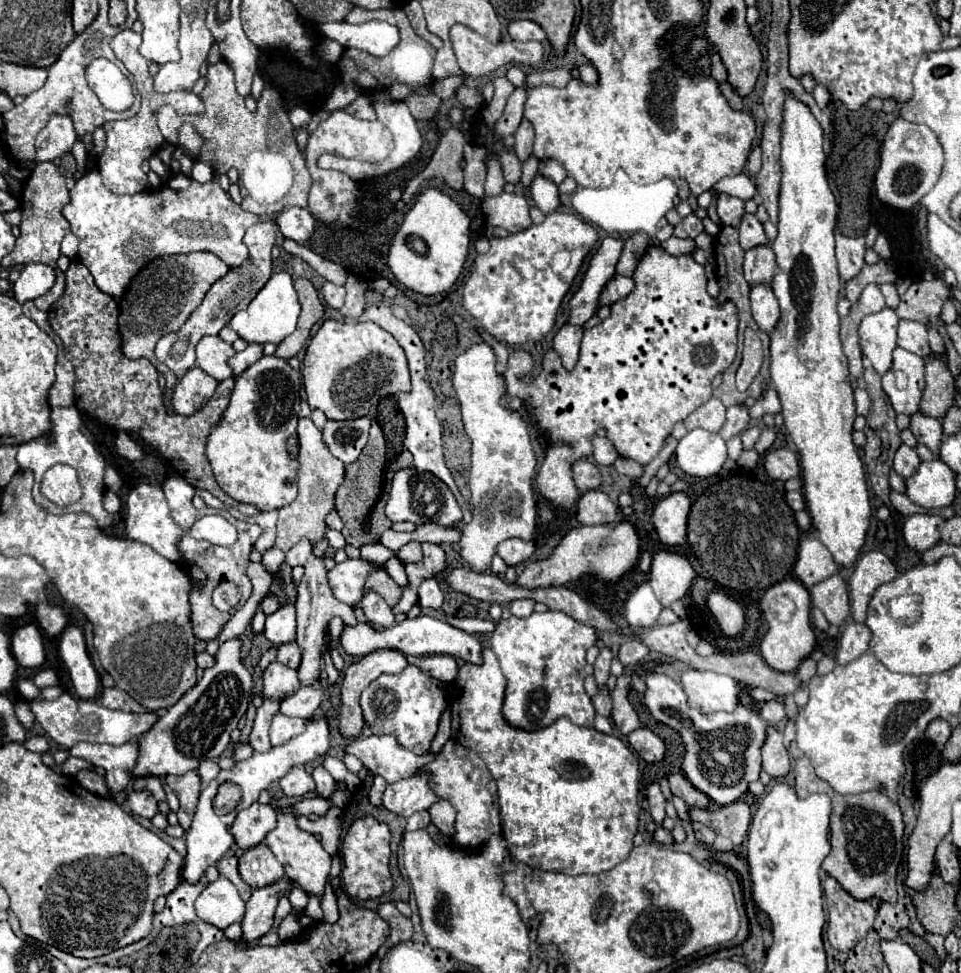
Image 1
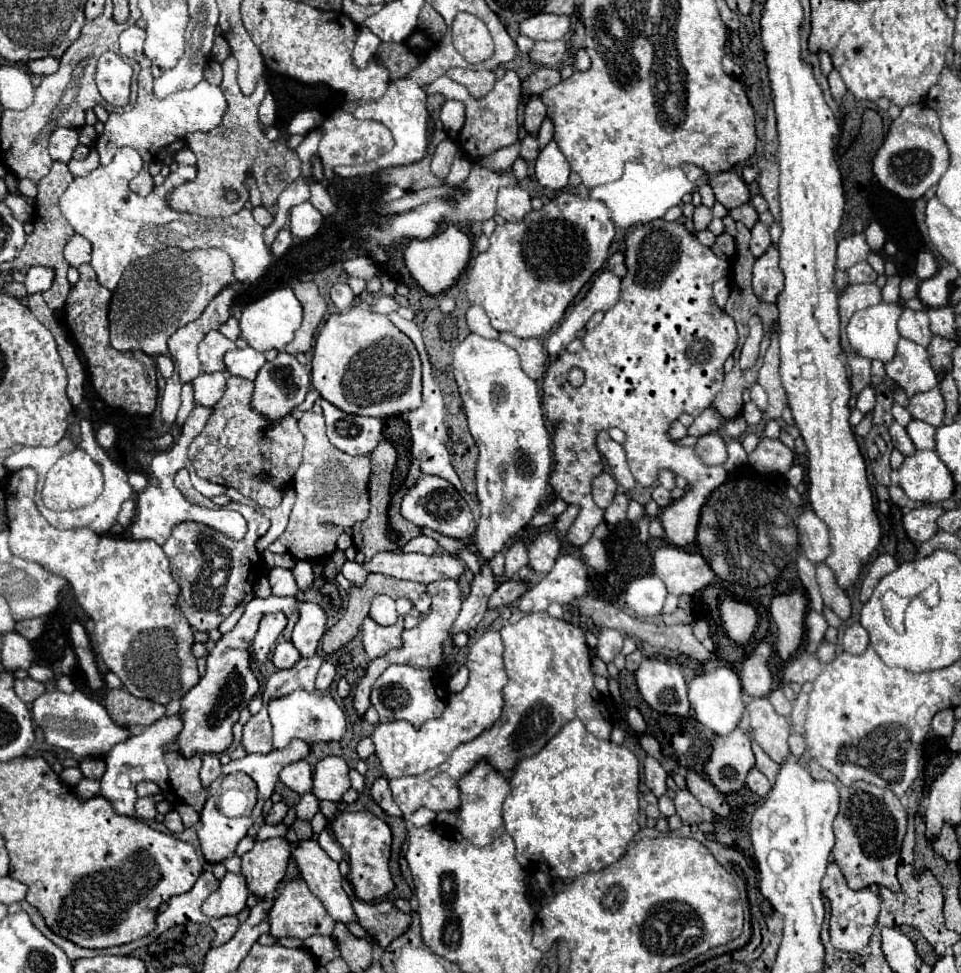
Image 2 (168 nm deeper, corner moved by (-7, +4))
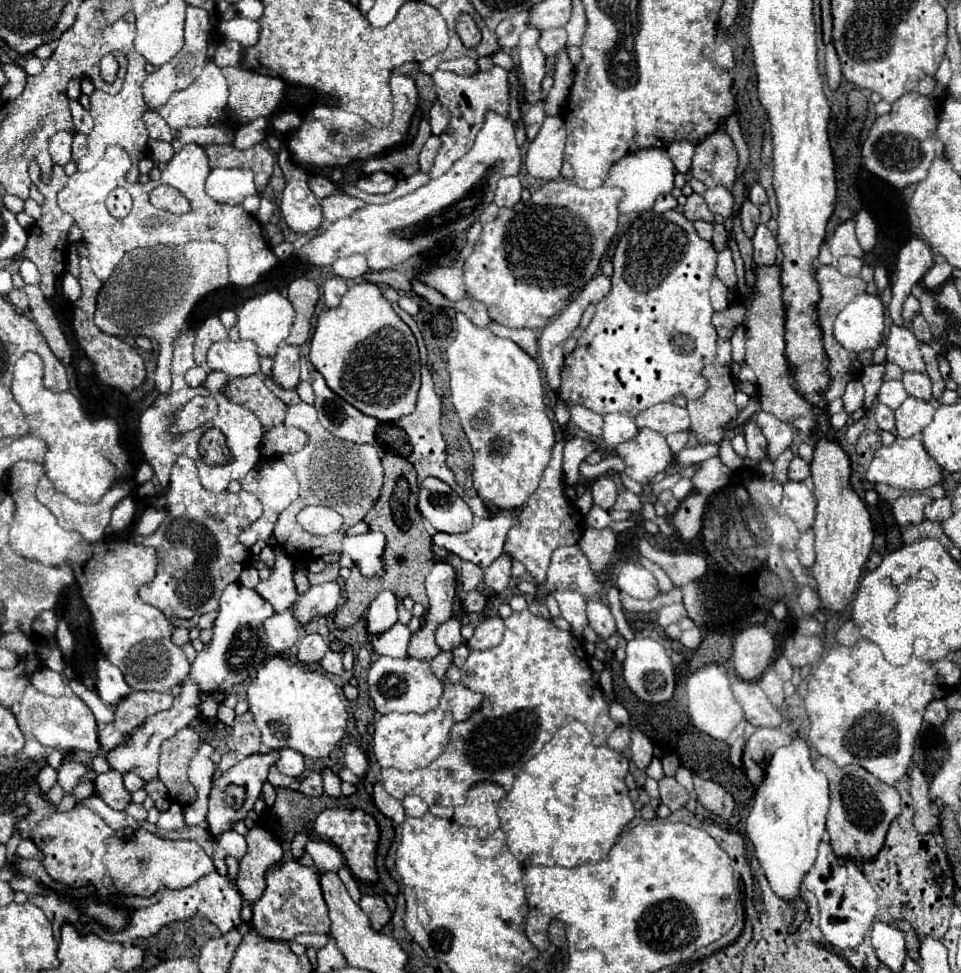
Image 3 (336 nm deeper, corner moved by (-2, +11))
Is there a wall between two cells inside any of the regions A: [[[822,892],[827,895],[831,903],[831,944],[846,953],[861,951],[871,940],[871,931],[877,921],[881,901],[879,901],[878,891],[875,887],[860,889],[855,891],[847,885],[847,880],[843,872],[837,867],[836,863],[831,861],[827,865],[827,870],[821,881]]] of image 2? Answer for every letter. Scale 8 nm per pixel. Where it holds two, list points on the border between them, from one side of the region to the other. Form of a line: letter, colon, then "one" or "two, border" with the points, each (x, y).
A: one

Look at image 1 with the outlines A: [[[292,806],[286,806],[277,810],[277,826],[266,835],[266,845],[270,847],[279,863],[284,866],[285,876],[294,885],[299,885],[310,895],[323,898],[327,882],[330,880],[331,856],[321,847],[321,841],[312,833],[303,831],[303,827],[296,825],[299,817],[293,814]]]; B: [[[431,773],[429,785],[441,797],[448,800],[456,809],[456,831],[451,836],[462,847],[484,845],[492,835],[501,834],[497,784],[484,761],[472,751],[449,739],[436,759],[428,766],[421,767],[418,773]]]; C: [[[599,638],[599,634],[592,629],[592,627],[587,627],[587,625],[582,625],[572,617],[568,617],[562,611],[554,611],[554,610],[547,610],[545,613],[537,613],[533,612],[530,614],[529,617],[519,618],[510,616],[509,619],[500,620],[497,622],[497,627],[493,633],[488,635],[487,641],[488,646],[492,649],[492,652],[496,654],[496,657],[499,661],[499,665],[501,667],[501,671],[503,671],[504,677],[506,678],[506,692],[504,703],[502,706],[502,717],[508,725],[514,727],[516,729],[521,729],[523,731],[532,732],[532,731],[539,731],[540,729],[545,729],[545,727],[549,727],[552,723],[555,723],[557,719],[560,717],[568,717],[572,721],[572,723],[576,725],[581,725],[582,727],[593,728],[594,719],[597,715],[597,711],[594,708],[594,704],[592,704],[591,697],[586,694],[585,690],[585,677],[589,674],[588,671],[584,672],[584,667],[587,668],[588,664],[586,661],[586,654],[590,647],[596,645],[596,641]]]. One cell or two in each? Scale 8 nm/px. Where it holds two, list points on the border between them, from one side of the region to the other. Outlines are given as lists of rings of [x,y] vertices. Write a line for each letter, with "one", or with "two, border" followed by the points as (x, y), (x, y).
A: one
B: one
C: one

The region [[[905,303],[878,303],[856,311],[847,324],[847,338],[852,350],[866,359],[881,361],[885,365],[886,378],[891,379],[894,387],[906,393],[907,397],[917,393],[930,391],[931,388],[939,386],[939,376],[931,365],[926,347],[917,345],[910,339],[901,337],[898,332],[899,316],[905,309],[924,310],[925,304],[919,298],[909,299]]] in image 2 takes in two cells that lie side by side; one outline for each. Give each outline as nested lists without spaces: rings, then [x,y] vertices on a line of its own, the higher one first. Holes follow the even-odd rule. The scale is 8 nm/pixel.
[[[919,298],[909,299],[904,301],[905,303],[878,303],[856,311],[847,324],[847,338],[849,344],[851,344],[852,350],[855,350],[856,354],[863,356],[866,359],[881,361],[884,364],[889,363],[895,358],[897,352],[897,345],[901,334],[898,332],[898,320],[899,316],[903,314],[905,309],[924,310],[925,304],[919,300]]]
[[[899,338],[895,358],[884,366],[886,378],[907,397],[939,386],[939,376],[933,370],[926,347],[910,339]]]

